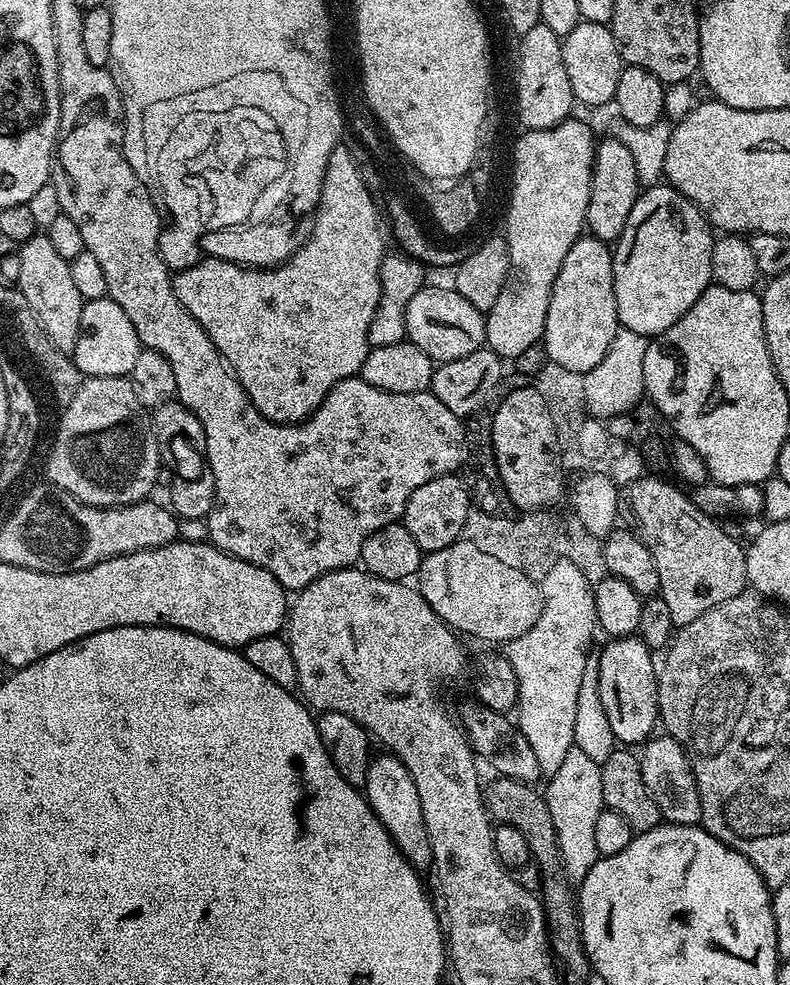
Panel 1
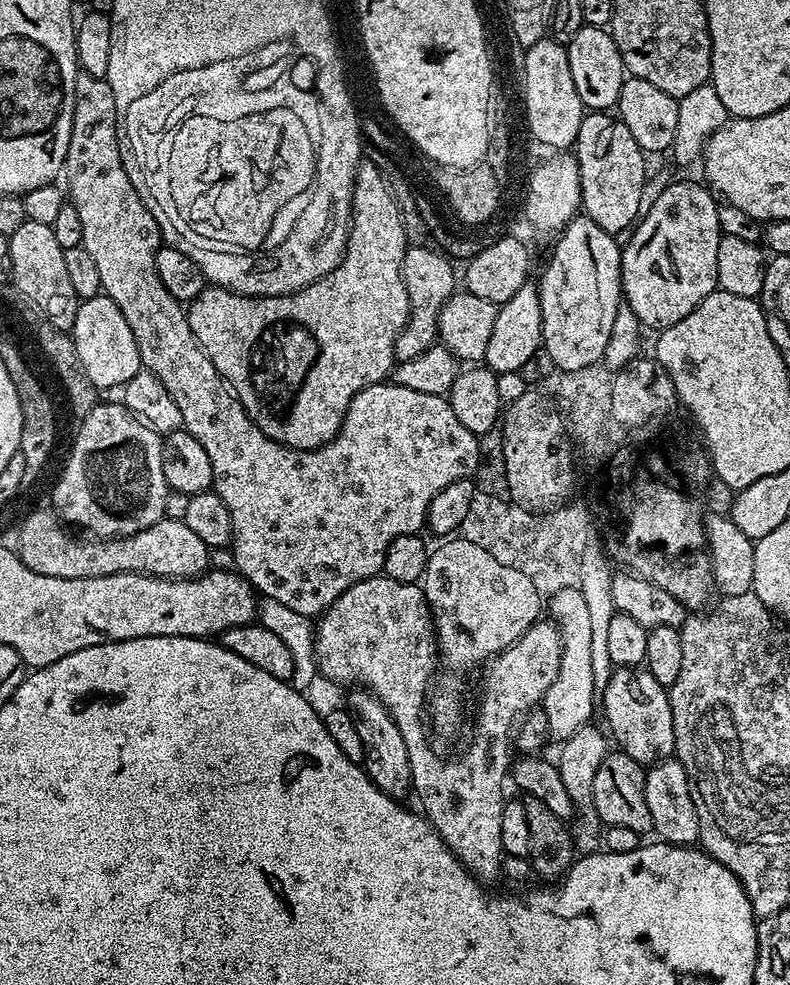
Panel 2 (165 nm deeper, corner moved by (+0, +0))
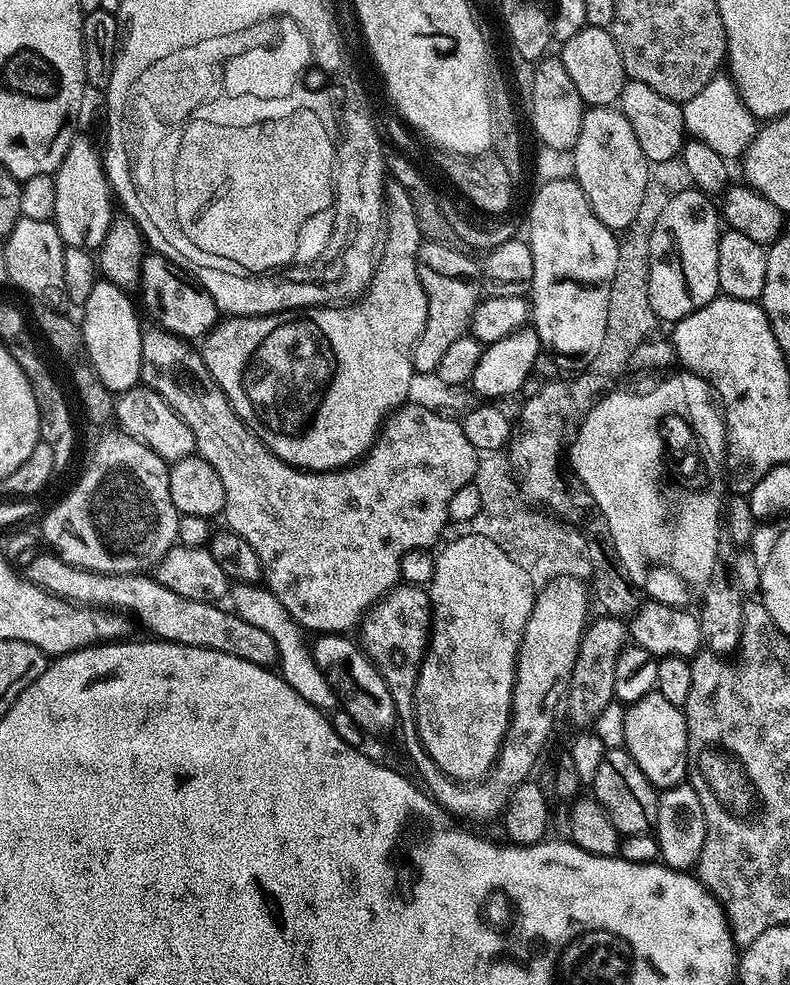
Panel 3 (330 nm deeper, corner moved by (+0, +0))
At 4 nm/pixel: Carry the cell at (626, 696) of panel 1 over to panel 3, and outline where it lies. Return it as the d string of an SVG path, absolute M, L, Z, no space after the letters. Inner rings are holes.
M652 691L624 710L624 747L657 790L685 783L688 775L688 727L681 708Z

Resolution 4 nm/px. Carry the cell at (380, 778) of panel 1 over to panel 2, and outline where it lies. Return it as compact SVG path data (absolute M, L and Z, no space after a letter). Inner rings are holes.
M357 687L349 692L352 693L349 694L346 704L358 726L358 738L362 738L364 772L374 782L374 786L378 786L378 790L382 790L387 796L404 798L404 795L409 795L412 786L410 754L406 754L406 742L402 739L394 718L367 688Z

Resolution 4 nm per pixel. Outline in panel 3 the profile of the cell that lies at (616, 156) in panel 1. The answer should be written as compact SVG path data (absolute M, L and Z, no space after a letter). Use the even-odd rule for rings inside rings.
M592 106L582 118L582 130L576 147L571 149L574 158L574 179L586 194L594 214L613 230L629 228L638 218L642 198L646 198L649 162L634 138L630 122L612 106Z

